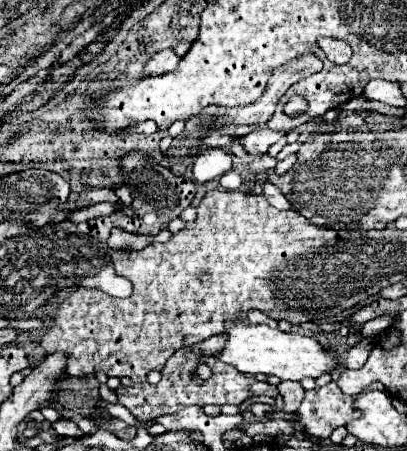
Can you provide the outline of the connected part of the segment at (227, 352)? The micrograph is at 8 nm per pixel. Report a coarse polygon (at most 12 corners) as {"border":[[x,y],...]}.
{"border":[[231,321],[215,357],[249,375],[317,379],[337,355],[313,337]]}

